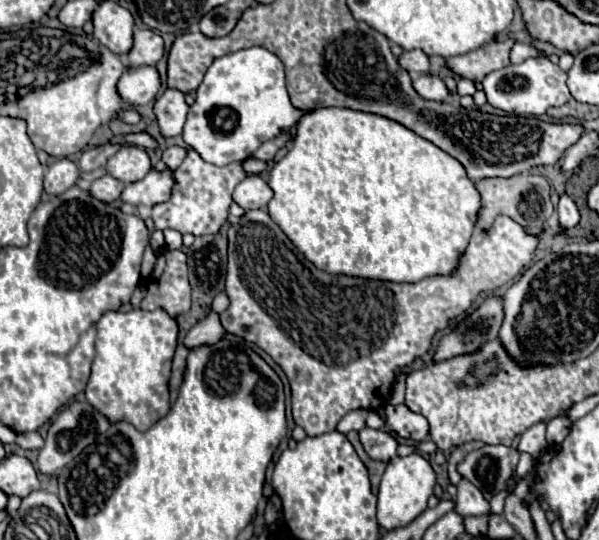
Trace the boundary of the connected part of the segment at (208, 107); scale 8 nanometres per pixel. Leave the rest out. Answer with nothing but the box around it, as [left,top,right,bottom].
[182,46,302,166]

